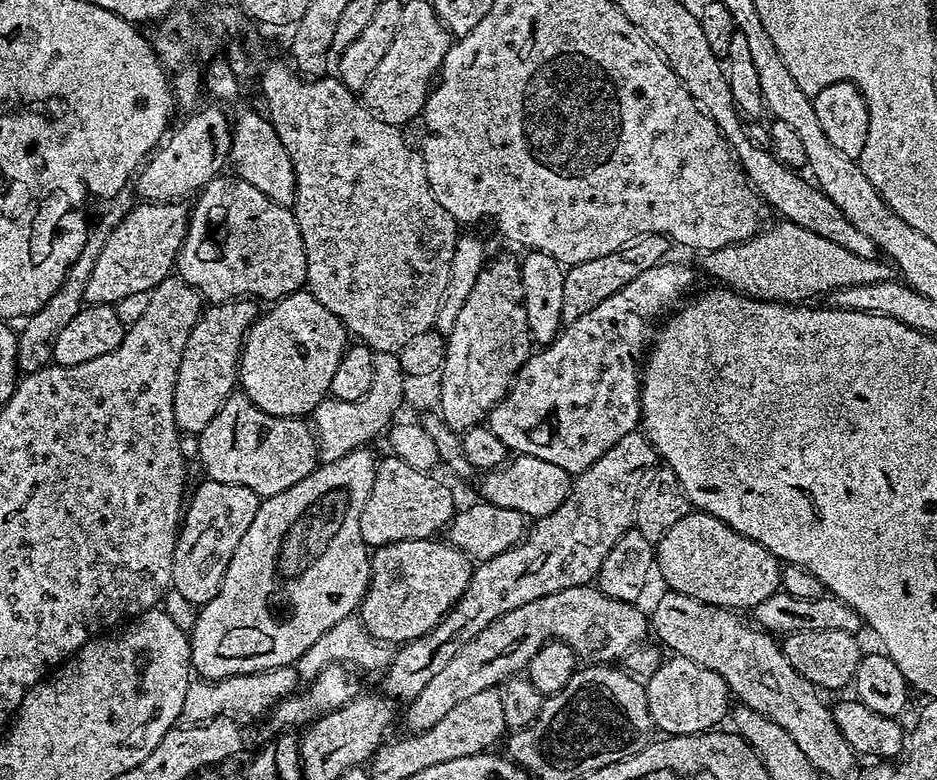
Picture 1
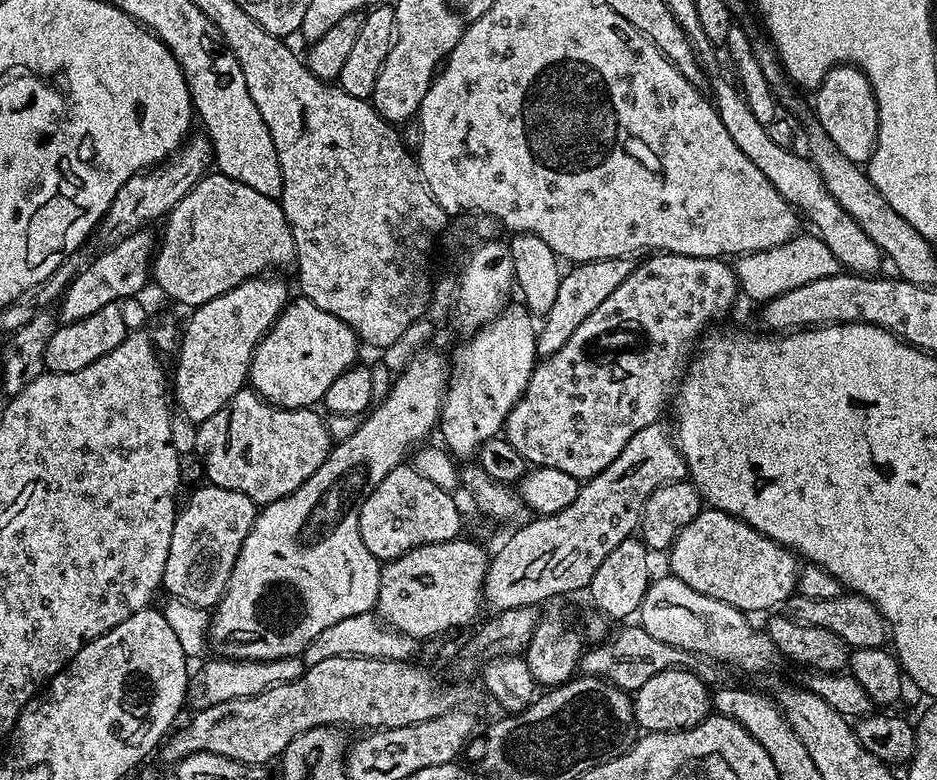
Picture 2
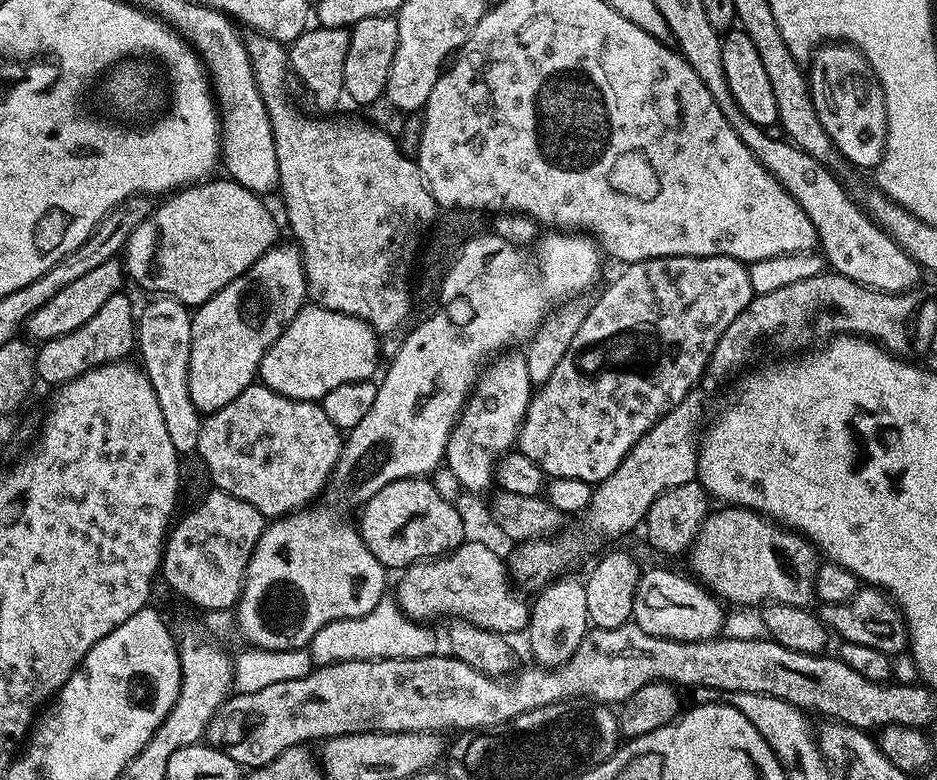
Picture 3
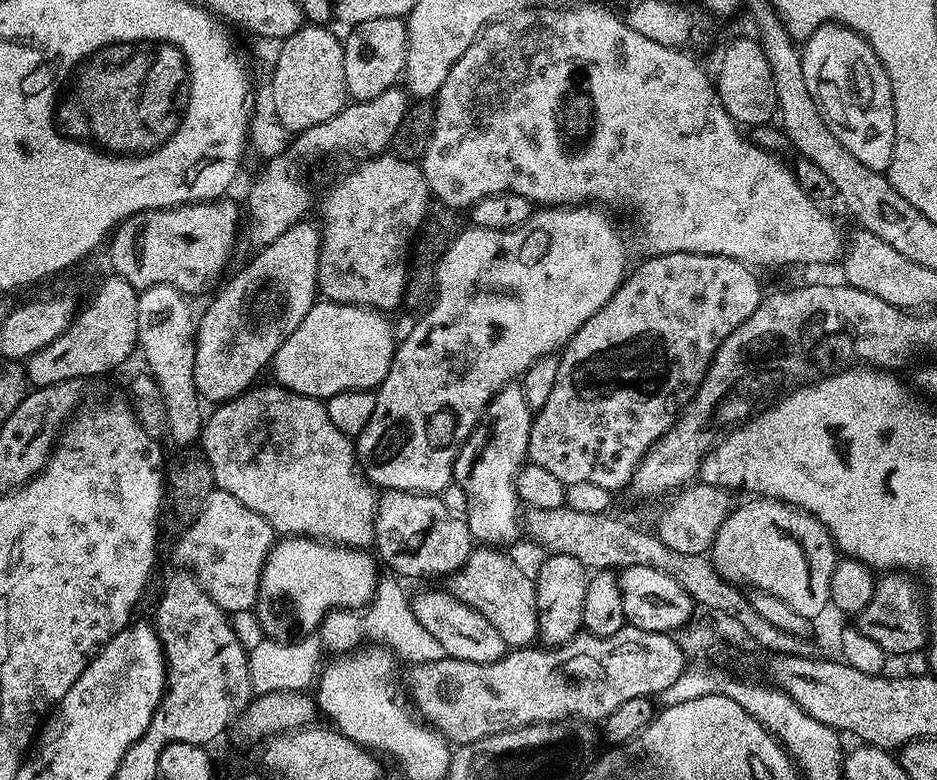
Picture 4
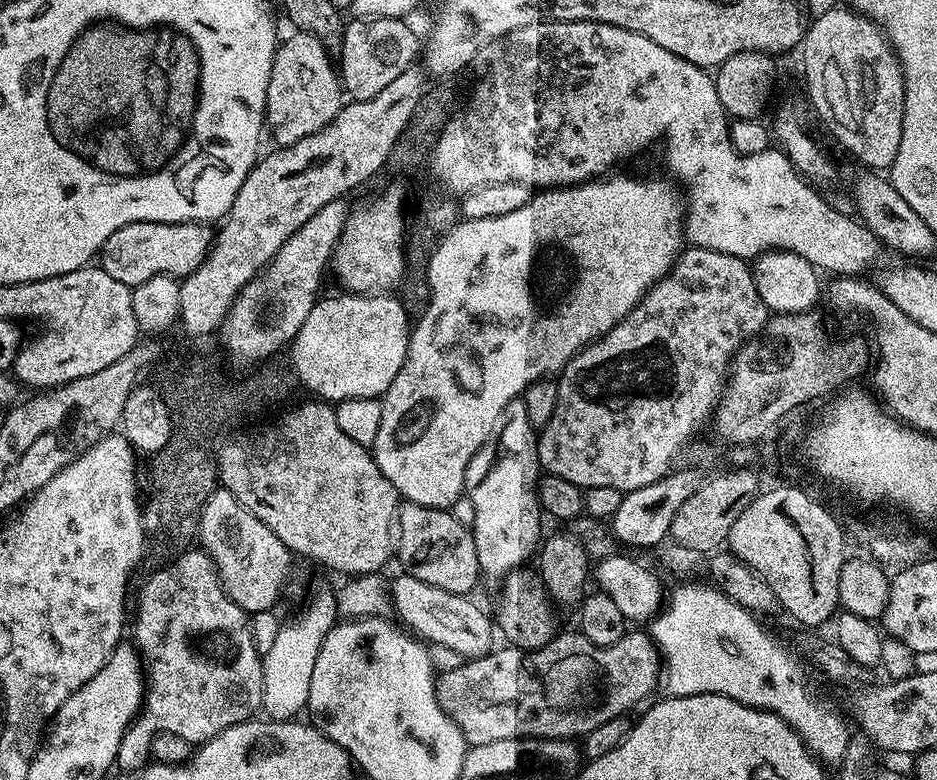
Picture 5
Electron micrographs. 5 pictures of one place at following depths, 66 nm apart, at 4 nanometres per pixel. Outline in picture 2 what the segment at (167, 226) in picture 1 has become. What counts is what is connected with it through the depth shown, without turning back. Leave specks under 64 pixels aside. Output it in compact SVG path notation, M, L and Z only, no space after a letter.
M139 230L118 242L113 248L103 249L99 255L97 260L95 257L85 268L80 269L61 297L58 314L63 323L80 321L102 310L103 306L137 297L147 280L150 280L154 259L154 240L152 244L152 236L148 230Z

